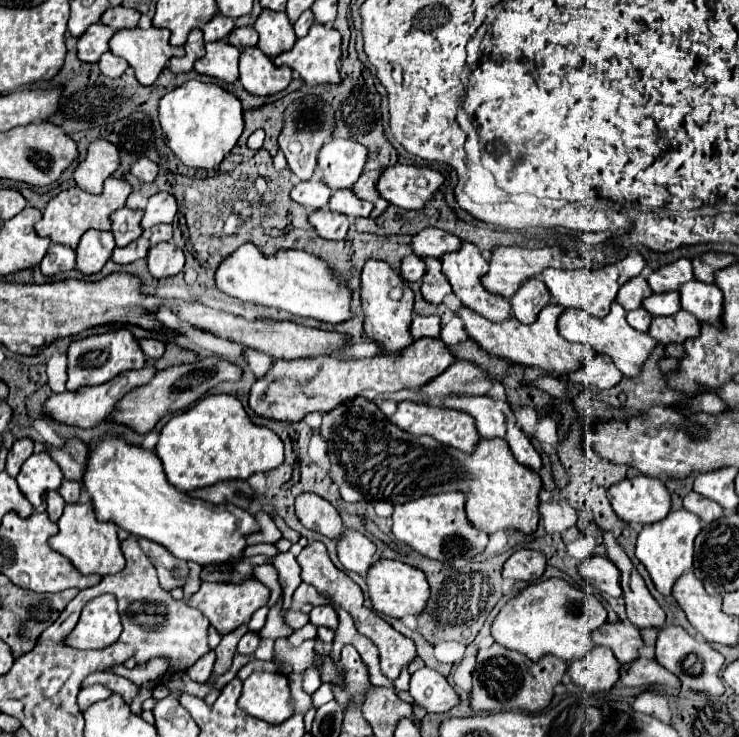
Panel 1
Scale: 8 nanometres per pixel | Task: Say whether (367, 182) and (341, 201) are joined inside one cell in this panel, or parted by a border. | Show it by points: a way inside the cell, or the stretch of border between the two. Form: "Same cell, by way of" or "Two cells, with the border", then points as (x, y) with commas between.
Two cells, with the border (352, 189), (352, 192), (354, 192), (354, 194), (360, 200), (365, 200), (373, 204), (373, 210), (369, 217)

